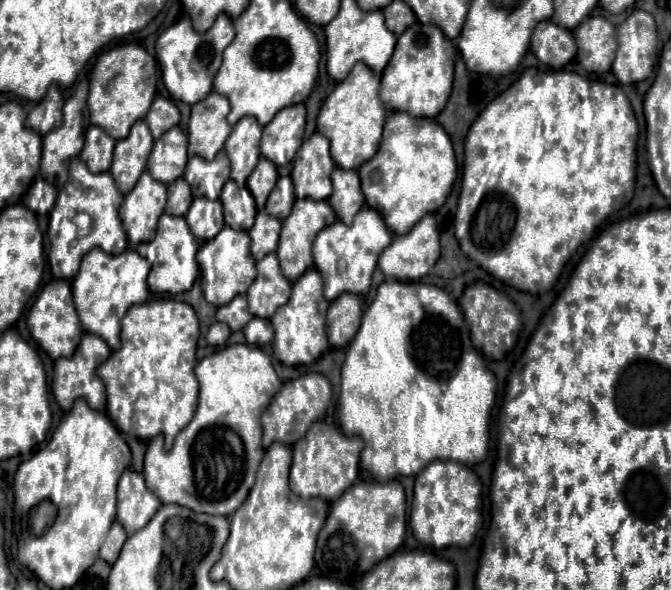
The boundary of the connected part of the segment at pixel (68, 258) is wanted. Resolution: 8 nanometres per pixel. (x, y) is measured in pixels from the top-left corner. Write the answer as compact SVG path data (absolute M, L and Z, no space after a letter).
M78 157L72 159L70 179L58 193L54 211L50 213L50 225L47 229L47 236L52 241L52 249L47 258L54 277L66 279L66 281L74 279L82 257L92 247L100 247L108 255L118 255L120 251L128 247L126 231L118 215L122 201L124 201L124 195L118 191L108 171L90 173L88 167Z

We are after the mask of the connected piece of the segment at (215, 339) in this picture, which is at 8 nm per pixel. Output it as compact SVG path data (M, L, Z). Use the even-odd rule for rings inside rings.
M212 323L210 325L210 331L206 335L206 341L212 345L212 347L220 347L228 341L230 337L230 327L226 323Z

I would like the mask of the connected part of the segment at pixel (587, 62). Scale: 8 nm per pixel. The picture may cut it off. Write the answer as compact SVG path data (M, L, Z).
M588 17L574 29L578 63L592 73L610 71L616 55L616 27L604 17Z

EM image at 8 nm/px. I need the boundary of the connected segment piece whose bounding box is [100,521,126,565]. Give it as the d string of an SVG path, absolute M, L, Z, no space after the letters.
M116 521L112 527L110 527L110 533L100 549L100 559L104 559L108 565L112 565L116 561L116 555L120 555L122 551L122 545L126 541L126 531L124 527Z

